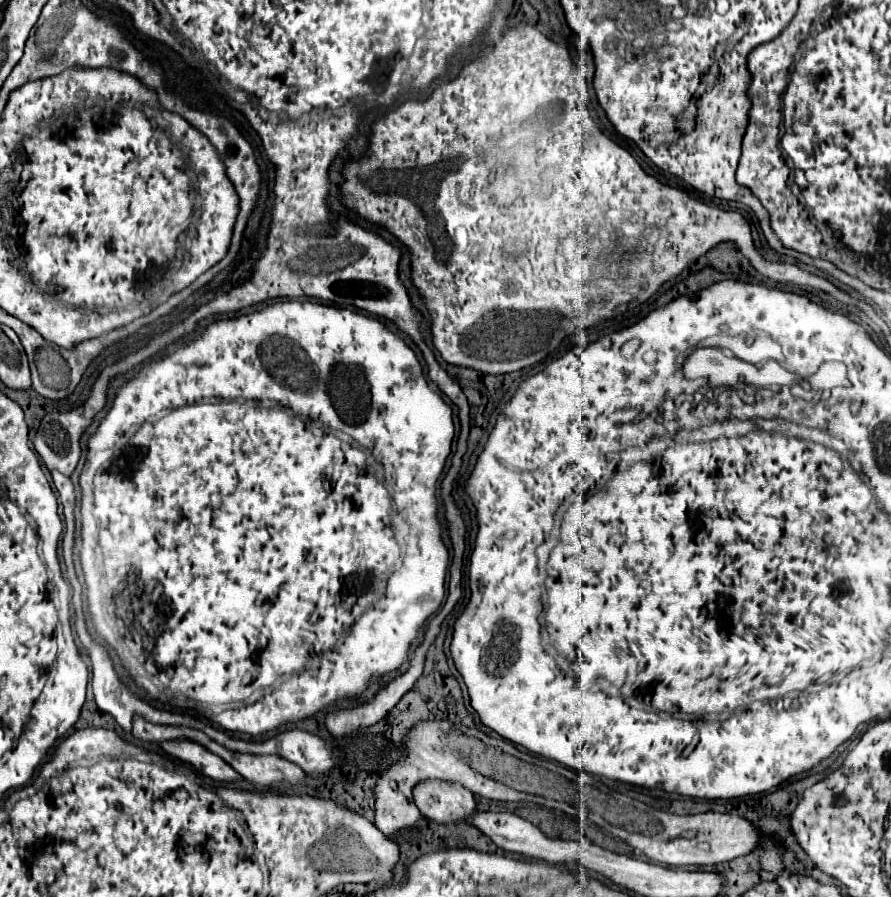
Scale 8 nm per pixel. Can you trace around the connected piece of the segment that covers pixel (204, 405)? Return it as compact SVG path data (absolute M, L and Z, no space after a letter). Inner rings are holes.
M284 300L268 304L254 314L210 324L200 338L182 344L164 360L148 364L140 374L124 384L114 398L112 410L88 442L88 460L79 478L83 493L80 563L86 576L94 632L118 652L122 665L150 699L180 711L193 710L224 730L258 736L268 730L276 730L290 720L296 722L314 716L320 710L328 710L342 698L362 694L370 680L378 680L380 676L400 668L420 626L444 600L448 550L440 538L437 518L440 500L436 491L438 476L442 474L452 448L452 438L452 408L430 388L422 376L422 366L416 354L400 340L398 334L390 332L382 322L370 316L310 300ZM218 398L236 402L220 402ZM266 400L288 410L258 406L258 402ZM182 404L184 408L172 410L172 406ZM342 434L364 450L342 442ZM366 450L370 450L382 464L378 476L366 464ZM394 494L398 494L397 506ZM314 650L320 650L316 652L320 658L316 670L306 668Z

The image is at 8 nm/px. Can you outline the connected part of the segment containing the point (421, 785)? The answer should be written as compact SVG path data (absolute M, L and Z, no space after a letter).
M422 780L414 786L414 804L434 822L462 822L476 808L474 796L460 784L442 780Z

